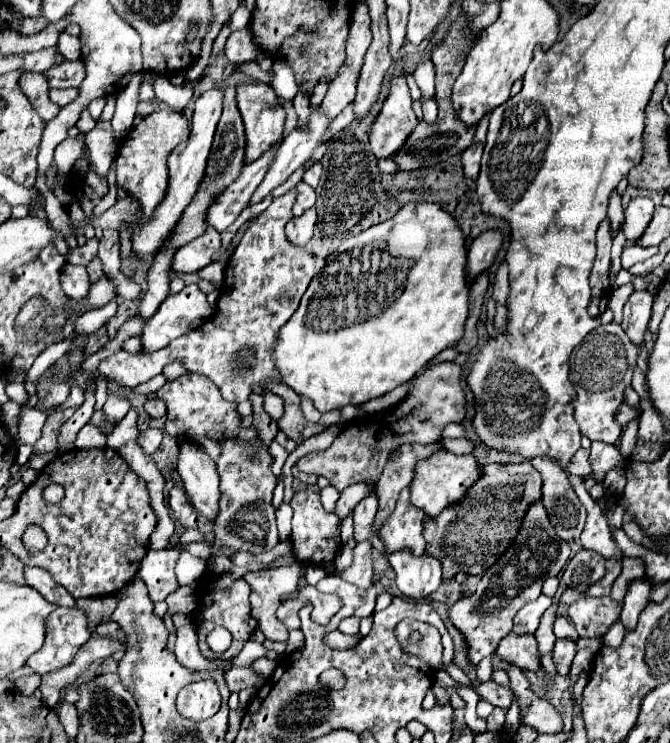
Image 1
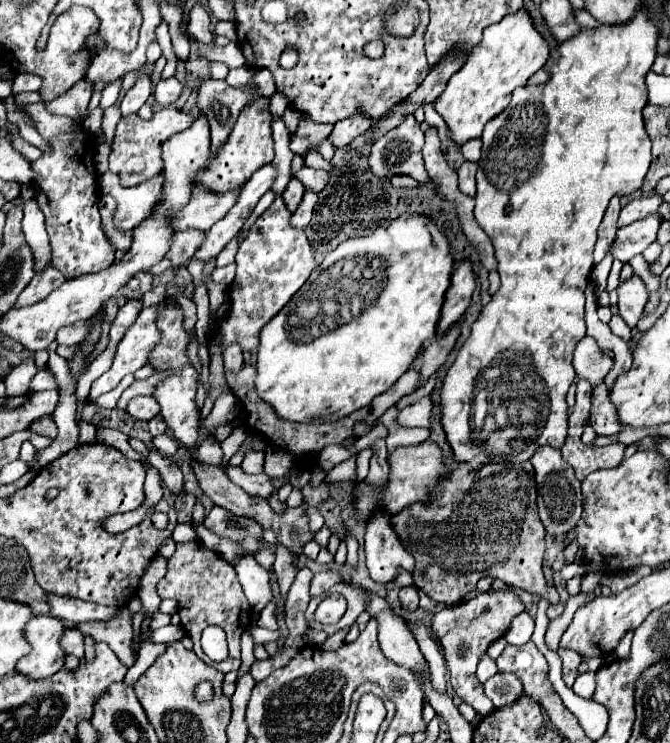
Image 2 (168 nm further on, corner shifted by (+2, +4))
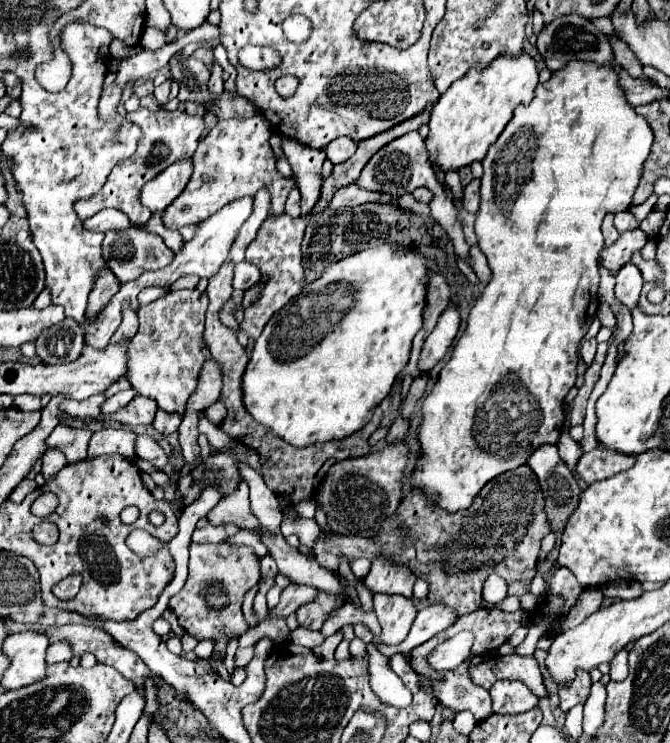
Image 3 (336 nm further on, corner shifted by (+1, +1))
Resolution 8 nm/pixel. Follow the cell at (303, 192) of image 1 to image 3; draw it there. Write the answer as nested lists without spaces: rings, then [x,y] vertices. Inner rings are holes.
[[[292,188],[290,194],[288,194],[286,214],[290,214],[292,218],[298,218],[300,216],[300,192],[298,192],[298,188]]]

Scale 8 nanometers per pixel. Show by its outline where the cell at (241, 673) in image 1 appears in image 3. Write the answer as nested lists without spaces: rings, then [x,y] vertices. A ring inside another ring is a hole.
[[[318,592],[318,596],[316,596],[312,602],[302,604],[302,606],[296,610],[296,616],[298,616],[300,626],[310,628],[310,630],[320,630],[322,624],[328,620],[330,612],[334,612],[334,610],[340,608],[342,604],[344,604],[344,598],[342,598],[340,594]]]

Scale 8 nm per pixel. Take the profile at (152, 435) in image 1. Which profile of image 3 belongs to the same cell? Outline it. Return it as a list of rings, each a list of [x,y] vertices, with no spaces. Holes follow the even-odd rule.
[[[158,410],[152,426],[154,426],[158,432],[170,434],[170,432],[176,432],[176,430],[178,430],[180,420],[182,420],[182,416],[174,416],[174,412],[162,412],[162,410]]]

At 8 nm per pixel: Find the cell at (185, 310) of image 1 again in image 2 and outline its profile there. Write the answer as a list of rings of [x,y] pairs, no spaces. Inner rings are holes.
[[[161,305],[145,307],[137,321],[129,327],[125,337],[117,345],[117,353],[113,359],[111,369],[107,369],[97,381],[91,385],[91,399],[97,399],[101,393],[107,393],[117,387],[117,383],[129,375],[147,365],[151,349],[157,347],[157,341],[161,339],[161,329],[157,329],[157,309]]]

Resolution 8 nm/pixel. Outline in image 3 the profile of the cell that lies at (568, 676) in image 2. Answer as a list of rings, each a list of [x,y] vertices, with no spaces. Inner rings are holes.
[[[580,670],[570,688],[560,688],[560,710],[568,712],[576,704],[584,704],[590,696],[590,676]]]

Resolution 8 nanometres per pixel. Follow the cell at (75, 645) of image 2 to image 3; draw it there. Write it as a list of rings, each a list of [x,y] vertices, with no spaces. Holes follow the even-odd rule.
[[[56,642],[48,646],[46,652],[46,664],[56,664],[56,662],[66,662],[72,660],[72,648],[66,642]]]

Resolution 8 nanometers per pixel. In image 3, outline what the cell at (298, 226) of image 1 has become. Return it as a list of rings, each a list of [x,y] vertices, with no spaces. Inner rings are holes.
[[[288,138],[282,140],[282,152],[292,166],[292,172],[294,172],[300,196],[302,196],[302,216],[308,216],[312,206],[316,204],[318,196],[320,196],[320,188],[322,188],[320,170],[322,170],[322,162],[326,160],[326,154],[324,154],[324,150],[314,150],[314,148],[308,148],[304,144],[296,144],[296,140],[288,140]]]

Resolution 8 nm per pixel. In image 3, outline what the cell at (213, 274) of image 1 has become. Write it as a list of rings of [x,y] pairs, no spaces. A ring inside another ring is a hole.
[[[246,260],[238,262],[234,268],[234,288],[236,290],[248,290],[260,280],[260,268],[256,264],[250,264]]]

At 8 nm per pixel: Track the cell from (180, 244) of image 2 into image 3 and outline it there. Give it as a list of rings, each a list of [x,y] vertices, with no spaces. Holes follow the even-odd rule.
[[[134,230],[134,232],[108,232],[102,242],[102,254],[108,264],[108,268],[114,272],[120,284],[130,282],[138,278],[146,270],[160,270],[168,266],[174,258],[174,252],[164,244],[164,240],[156,234],[150,234],[146,230]]]

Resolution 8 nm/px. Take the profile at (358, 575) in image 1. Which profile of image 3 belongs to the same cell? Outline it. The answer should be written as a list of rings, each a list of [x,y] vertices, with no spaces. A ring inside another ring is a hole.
[[[292,582],[288,588],[282,590],[282,596],[280,596],[278,606],[270,608],[268,610],[268,616],[282,616],[282,618],[286,618],[288,614],[296,612],[298,606],[306,604],[308,600],[314,600],[316,592],[318,590],[312,588],[312,586],[304,586],[304,584],[294,584]]]

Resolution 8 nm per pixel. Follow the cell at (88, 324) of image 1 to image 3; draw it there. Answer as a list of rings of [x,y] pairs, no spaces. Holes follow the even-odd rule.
[[[64,318],[62,324],[46,328],[36,340],[36,356],[42,364],[66,364],[74,362],[84,348],[82,328],[72,320]]]

